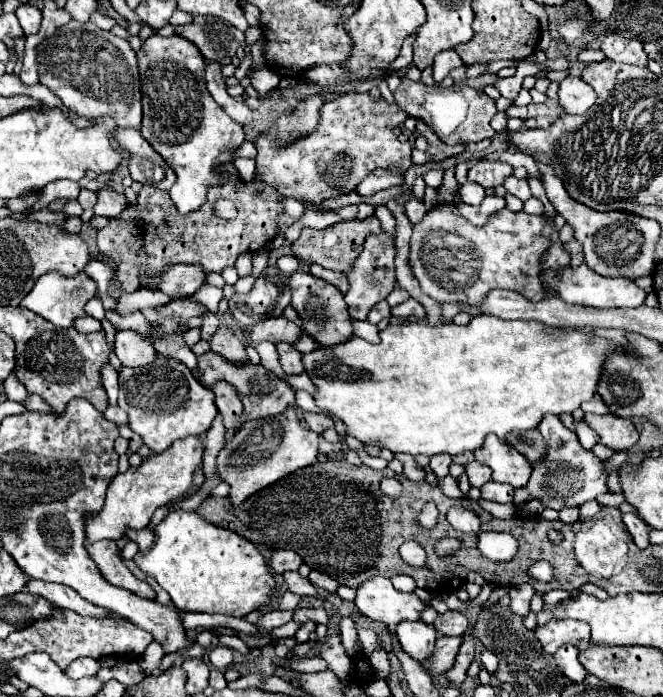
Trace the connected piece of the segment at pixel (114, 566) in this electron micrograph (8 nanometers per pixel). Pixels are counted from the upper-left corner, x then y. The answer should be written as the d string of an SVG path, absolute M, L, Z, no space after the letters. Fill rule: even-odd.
M102 539L102 541L96 541L96 543L86 541L84 545L86 545L86 551L90 553L92 561L98 565L100 575L108 583L112 583L116 587L122 587L122 589L128 589L130 593L134 593L142 599L150 599L150 601L156 599L154 589L146 581L136 579L130 573L130 569L122 563L122 557L120 557L114 541L108 541L108 539Z

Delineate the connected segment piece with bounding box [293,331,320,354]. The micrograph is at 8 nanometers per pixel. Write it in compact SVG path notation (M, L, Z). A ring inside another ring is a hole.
M303 331L298 341L293 344L293 347L299 350L300 353L306 354L319 348L320 345L309 334Z

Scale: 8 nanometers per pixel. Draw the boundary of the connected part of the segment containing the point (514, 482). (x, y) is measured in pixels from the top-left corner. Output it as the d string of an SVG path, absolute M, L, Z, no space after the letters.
M488 435L484 445L474 451L474 457L494 471L494 481L510 483L514 489L528 485L532 465L512 445L504 443L496 435Z

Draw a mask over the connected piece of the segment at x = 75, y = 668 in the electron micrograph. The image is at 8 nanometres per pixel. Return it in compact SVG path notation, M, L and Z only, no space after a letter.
M80 657L80 659L72 661L72 663L64 669L64 673L66 673L68 677L72 677L72 679L80 679L80 677L92 677L92 675L96 675L100 667L102 667L100 661L90 659L90 657Z

